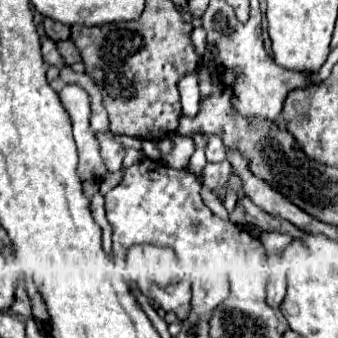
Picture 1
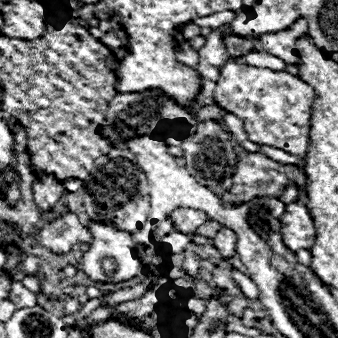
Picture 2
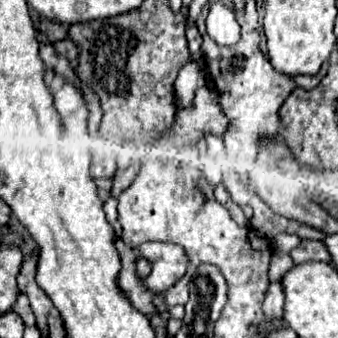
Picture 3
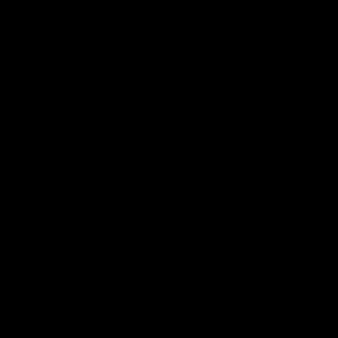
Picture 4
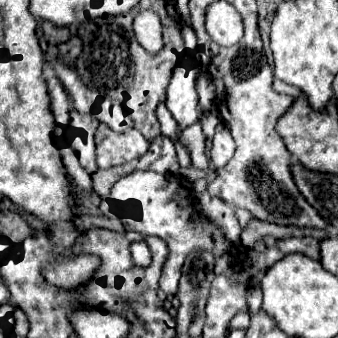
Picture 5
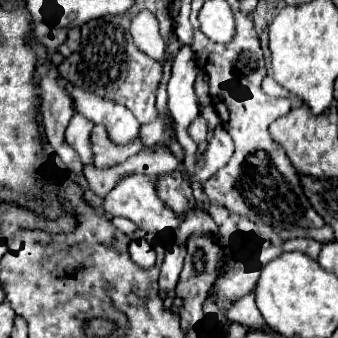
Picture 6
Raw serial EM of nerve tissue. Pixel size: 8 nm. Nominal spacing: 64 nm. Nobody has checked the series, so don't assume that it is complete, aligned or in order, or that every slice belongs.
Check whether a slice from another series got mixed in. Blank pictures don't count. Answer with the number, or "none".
2

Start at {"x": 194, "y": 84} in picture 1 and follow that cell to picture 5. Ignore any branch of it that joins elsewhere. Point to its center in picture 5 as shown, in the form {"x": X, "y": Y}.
{"x": 189, "y": 37}

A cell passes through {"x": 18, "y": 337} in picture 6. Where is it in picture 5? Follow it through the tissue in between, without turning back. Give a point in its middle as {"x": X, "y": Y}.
{"x": 22, "y": 326}

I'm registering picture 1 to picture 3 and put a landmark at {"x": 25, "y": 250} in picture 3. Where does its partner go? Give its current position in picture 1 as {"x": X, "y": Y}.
{"x": 8, "y": 251}

